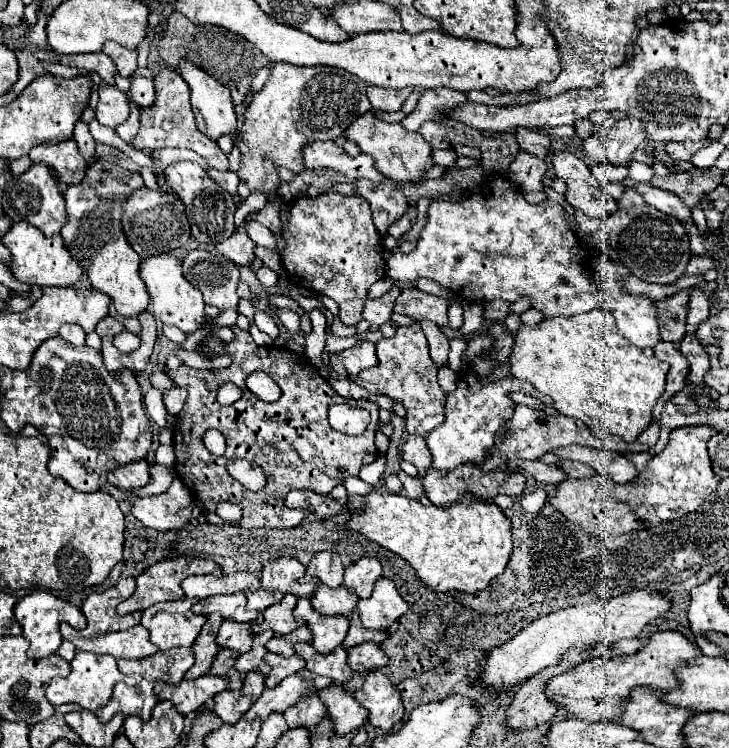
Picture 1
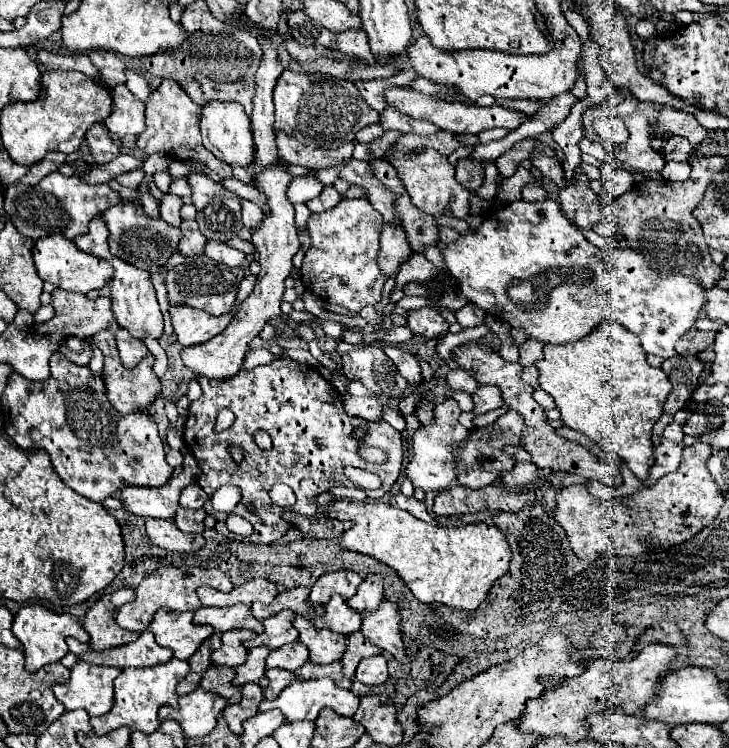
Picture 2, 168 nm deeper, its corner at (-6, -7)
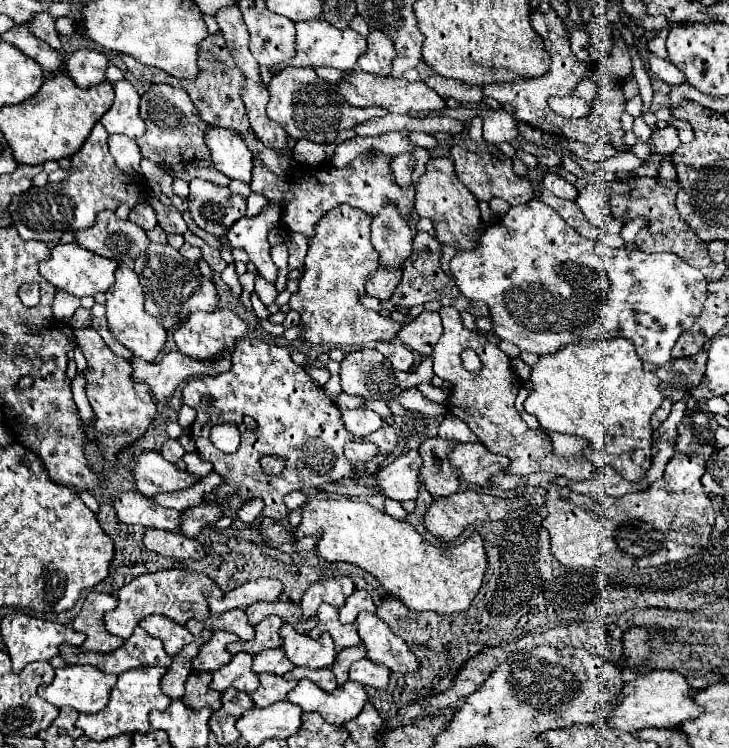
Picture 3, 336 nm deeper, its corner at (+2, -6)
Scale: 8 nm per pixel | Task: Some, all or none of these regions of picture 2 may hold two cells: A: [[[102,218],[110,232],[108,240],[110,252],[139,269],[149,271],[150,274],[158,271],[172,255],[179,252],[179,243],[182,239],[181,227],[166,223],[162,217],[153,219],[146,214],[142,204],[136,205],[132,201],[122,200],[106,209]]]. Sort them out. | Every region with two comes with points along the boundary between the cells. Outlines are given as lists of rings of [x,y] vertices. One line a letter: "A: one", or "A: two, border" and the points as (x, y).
A: one

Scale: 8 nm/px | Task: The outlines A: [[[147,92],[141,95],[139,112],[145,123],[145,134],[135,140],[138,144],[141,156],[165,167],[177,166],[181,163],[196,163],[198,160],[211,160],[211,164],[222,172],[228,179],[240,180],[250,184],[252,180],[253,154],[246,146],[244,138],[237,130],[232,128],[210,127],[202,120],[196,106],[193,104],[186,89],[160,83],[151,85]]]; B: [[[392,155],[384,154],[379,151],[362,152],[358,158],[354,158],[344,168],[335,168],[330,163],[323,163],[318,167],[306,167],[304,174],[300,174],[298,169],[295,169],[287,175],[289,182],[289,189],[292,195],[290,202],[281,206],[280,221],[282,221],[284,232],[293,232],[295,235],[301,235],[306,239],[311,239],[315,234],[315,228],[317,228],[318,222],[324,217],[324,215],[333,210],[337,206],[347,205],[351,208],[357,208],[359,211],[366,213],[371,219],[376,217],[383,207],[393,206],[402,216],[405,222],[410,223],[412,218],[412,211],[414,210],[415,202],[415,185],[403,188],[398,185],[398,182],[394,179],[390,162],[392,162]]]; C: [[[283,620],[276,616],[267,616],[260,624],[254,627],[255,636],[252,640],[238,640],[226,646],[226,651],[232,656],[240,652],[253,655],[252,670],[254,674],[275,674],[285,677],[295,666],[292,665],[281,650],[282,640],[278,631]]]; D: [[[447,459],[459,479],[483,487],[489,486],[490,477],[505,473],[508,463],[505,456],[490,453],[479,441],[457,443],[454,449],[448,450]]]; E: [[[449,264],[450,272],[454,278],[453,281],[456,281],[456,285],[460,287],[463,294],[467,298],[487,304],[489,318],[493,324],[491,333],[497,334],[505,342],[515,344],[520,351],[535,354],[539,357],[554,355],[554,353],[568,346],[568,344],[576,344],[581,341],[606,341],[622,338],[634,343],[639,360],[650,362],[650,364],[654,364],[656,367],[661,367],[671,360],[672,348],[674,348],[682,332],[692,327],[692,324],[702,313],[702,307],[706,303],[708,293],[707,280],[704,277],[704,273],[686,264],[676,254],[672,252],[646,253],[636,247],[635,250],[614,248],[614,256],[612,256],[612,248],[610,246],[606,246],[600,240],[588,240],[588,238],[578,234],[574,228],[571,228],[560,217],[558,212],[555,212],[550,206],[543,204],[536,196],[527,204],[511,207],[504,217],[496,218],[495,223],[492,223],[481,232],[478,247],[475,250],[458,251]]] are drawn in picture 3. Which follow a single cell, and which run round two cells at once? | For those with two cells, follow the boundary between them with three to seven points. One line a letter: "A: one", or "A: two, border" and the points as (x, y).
A: two, border (211, 127), (204, 136), (211, 159)
B: one
C: two, border (280, 648), (269, 648), (258, 651), (253, 655)
D: one
E: one

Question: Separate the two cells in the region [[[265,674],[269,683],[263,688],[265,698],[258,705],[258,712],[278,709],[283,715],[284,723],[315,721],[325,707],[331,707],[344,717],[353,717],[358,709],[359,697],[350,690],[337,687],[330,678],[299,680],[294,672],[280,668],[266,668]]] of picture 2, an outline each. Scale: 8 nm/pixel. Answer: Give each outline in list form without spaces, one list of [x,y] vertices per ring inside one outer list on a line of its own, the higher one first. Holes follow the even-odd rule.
[[[266,668],[265,674],[269,683],[263,688],[263,691],[265,699],[268,700],[276,699],[285,687],[299,680],[299,677],[296,677],[294,672],[287,669]]]
[[[330,678],[296,680],[288,687],[285,687],[276,699],[263,699],[258,705],[258,712],[278,709],[283,715],[283,722],[293,723],[296,721],[315,721],[322,709],[331,707],[334,711],[344,717],[353,717],[358,709],[359,697],[350,690],[337,687]]]

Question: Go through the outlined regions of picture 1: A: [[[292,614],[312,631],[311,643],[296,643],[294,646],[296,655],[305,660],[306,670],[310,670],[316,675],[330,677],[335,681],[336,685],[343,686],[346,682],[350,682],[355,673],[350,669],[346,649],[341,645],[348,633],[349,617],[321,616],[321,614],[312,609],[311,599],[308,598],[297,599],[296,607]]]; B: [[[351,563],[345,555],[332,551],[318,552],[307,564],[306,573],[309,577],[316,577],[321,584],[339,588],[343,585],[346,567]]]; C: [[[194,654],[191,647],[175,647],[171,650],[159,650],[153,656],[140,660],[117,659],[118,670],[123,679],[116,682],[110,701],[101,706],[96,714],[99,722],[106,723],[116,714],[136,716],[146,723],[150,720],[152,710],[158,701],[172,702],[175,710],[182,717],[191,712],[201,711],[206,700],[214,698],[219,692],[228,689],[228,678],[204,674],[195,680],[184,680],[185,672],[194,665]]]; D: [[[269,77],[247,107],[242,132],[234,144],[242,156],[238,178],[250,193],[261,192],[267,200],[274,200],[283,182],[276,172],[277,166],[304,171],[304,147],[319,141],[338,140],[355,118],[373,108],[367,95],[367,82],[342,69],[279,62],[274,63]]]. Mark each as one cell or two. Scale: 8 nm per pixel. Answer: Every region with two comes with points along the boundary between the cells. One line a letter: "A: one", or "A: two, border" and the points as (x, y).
A: two, border (311, 643), (322, 654), (328, 653), (340, 645)
B: one
C: two, border (183, 679), (176, 685), (158, 680), (153, 685), (153, 694), (158, 700)
D: one

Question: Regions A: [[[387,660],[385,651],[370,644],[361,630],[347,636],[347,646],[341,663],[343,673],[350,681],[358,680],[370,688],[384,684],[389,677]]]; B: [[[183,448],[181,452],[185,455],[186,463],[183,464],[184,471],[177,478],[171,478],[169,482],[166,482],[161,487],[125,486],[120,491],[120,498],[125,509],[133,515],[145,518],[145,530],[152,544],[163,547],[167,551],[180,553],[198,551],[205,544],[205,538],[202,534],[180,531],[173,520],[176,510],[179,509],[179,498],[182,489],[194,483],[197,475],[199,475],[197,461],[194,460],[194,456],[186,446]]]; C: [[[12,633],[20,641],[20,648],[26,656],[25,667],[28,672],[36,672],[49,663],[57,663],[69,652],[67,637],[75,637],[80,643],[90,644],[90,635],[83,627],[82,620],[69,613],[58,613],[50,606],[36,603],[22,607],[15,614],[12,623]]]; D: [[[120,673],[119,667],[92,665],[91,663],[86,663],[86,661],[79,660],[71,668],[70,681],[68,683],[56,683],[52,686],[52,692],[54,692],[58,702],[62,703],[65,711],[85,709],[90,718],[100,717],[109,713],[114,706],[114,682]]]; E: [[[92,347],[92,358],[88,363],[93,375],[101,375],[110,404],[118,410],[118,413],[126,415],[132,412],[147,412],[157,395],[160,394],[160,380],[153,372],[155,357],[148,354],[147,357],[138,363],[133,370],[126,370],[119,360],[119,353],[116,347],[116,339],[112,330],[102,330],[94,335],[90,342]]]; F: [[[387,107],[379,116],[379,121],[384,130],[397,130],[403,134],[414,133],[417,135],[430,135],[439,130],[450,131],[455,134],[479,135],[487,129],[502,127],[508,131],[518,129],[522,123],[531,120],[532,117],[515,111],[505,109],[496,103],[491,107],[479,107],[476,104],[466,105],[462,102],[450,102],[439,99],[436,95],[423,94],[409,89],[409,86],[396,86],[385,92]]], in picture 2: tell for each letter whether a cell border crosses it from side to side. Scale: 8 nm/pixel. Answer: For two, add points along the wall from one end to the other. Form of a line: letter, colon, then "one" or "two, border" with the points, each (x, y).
A: two, border (384, 654), (366, 657), (356, 667), (354, 672), (355, 679)
B: two, border (145, 518), (149, 516), (172, 519)
C: one
D: one
E: two, border (92, 341), (103, 356), (101, 375)
F: two, border (387, 104), (396, 105), (410, 116), (428, 120), (439, 129)

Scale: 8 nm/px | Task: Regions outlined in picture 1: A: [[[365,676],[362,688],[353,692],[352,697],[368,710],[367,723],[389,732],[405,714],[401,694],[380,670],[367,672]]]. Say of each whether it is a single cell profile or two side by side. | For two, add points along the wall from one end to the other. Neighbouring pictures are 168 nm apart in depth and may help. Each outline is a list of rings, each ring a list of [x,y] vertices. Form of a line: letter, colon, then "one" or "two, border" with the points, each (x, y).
A: one

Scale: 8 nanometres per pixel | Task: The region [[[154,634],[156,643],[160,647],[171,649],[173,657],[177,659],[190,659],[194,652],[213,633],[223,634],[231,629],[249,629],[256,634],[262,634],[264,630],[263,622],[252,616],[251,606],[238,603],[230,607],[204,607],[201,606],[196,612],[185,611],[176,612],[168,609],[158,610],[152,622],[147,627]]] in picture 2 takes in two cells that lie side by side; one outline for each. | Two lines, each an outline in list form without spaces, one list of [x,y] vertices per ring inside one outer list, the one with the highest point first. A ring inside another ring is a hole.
[[[238,603],[230,607],[201,606],[194,615],[193,622],[201,625],[211,625],[215,633],[223,634],[231,629],[249,629],[256,634],[262,634],[263,622],[252,616],[251,606]]]
[[[158,610],[147,628],[154,634],[160,647],[171,649],[173,657],[177,659],[187,660],[208,637],[215,633],[211,625],[195,624],[194,615],[193,611]]]

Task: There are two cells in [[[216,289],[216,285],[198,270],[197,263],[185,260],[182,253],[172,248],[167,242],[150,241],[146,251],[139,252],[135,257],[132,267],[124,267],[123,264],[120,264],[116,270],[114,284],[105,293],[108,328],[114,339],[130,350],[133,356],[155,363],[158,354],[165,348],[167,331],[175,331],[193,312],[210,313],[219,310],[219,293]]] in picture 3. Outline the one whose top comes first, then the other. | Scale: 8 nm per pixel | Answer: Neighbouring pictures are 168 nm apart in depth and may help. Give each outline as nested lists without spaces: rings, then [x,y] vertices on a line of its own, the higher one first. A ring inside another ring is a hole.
[[[150,241],[145,252],[135,257],[132,269],[138,275],[144,296],[144,311],[154,316],[166,331],[179,328],[189,314],[196,311],[215,312],[219,310],[219,293],[216,285],[198,270],[197,263],[191,263],[179,250],[167,242]]]
[[[120,264],[115,273],[114,284],[105,294],[107,325],[114,339],[130,350],[133,356],[137,356],[137,358],[146,362],[155,363],[158,354],[165,348],[167,331],[154,316],[144,311],[142,287],[138,275],[132,267],[124,267],[123,264]]]

